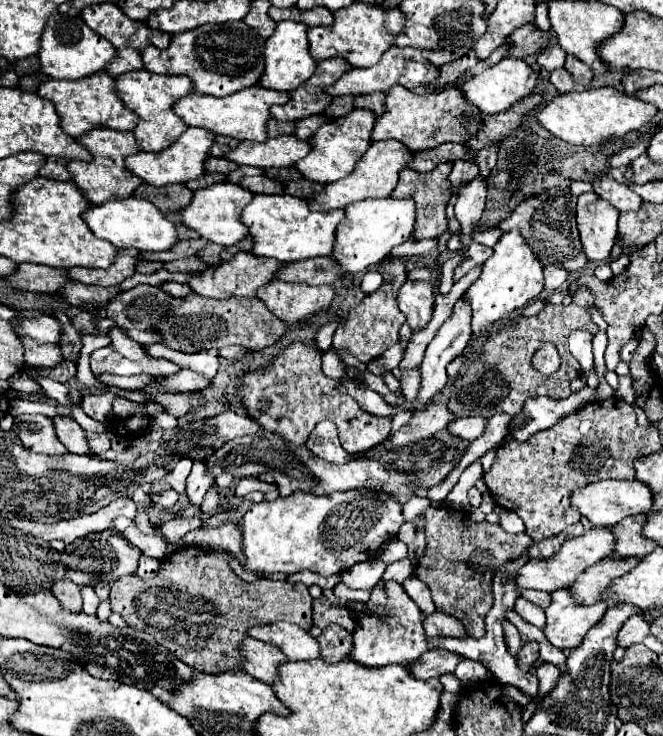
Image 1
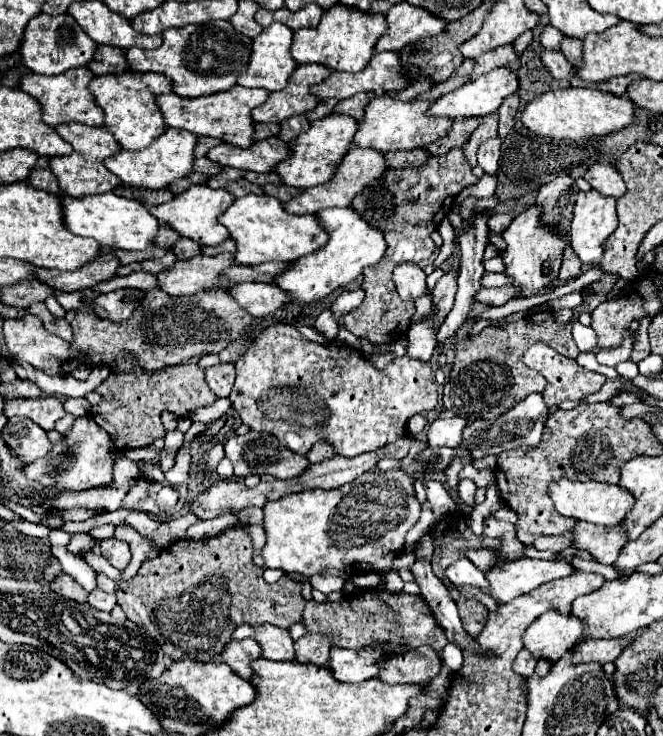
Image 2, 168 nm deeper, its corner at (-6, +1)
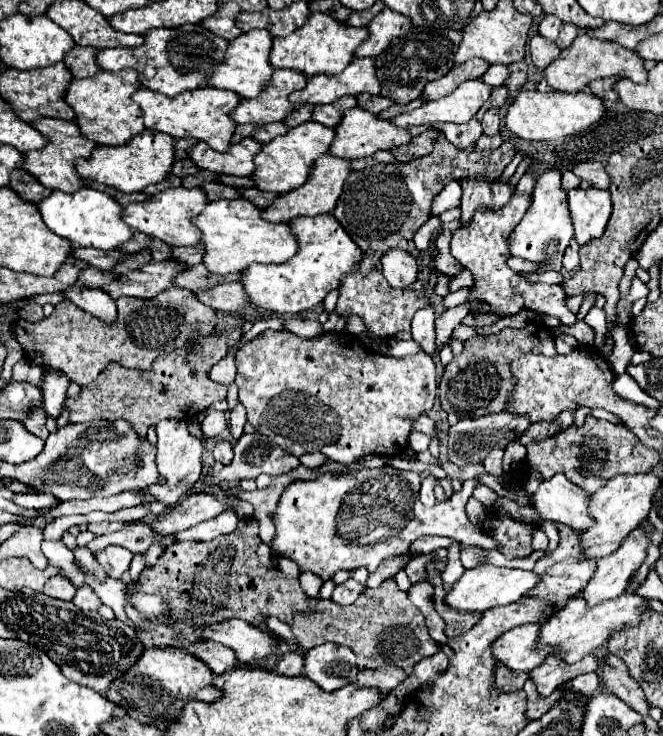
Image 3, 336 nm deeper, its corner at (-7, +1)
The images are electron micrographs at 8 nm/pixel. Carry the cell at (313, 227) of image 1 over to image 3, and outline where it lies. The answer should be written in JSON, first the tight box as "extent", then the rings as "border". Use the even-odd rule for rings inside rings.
{"extent":[194,199,298,275],"border":[[[248,199],[212,201],[200,215],[194,217],[196,227],[202,231],[206,247],[204,265],[210,273],[228,275],[240,273],[252,263],[284,263],[298,251],[298,239],[288,223],[270,223],[262,217],[262,209]]]}

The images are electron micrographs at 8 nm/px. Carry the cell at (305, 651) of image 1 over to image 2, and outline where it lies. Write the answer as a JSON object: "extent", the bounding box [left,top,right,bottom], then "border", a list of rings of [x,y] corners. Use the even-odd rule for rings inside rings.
{"extent":[231,625,295,661],"border":[[[239,625],[235,633],[231,635],[233,639],[245,639],[251,637],[259,641],[259,647],[263,649],[263,659],[271,661],[293,661],[295,651],[293,651],[293,639],[289,637],[287,629],[275,627],[275,625]]]}

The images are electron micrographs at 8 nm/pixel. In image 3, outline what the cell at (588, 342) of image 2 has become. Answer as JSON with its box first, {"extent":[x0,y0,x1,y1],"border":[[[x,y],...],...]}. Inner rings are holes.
{"extent":[450,193,576,325],"border":[[[514,193],[512,199],[504,205],[504,209],[500,209],[500,211],[480,211],[478,209],[468,227],[454,231],[452,243],[450,243],[452,255],[474,275],[474,285],[472,285],[468,301],[470,303],[486,301],[490,305],[490,309],[486,307],[484,313],[490,311],[490,313],[498,313],[498,315],[514,315],[522,307],[526,307],[526,309],[532,309],[532,311],[538,311],[544,315],[556,315],[562,321],[562,325],[574,325],[576,315],[570,313],[568,307],[562,303],[562,299],[566,299],[566,297],[564,297],[564,289],[560,285],[528,283],[506,265],[506,259],[510,257],[506,239],[508,239],[510,231],[516,227],[516,221],[520,221],[524,217],[528,205],[530,205],[530,197]]]}

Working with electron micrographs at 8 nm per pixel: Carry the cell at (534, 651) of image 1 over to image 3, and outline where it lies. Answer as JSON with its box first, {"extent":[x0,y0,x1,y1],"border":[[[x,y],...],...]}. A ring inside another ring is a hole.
{"extent":[496,663,528,693],"border":[[[502,663],[496,667],[496,685],[500,685],[500,689],[504,689],[506,693],[522,689],[522,685],[524,685],[526,679],[528,679],[528,673],[512,671],[510,667],[506,667]]]}

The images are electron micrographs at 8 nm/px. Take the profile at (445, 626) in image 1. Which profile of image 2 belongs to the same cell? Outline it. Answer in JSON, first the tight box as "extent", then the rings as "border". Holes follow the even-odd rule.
{"extent":[303,589,447,655],"border":[[[365,589],[351,593],[335,603],[317,603],[311,599],[303,611],[303,625],[307,635],[327,635],[329,641],[337,647],[363,649],[369,643],[379,643],[387,655],[391,655],[391,649],[407,651],[417,649],[419,645],[431,645],[439,653],[447,645],[447,637],[435,623],[433,613],[425,601],[419,595],[409,595],[405,591],[387,593],[385,589]]]}

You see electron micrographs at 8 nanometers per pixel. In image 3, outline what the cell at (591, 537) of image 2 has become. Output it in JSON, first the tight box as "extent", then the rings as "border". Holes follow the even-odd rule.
{"extent":[528,523,596,607],"border":[[[556,523],[556,527],[558,527],[558,533],[560,533],[560,545],[550,555],[538,559],[538,563],[534,565],[534,571],[544,575],[544,581],[540,581],[540,585],[536,585],[536,589],[532,589],[532,593],[528,593],[528,595],[538,595],[540,599],[552,601],[554,605],[562,607],[570,595],[582,591],[584,585],[588,585],[590,577],[596,571],[596,559],[584,557],[580,531],[574,531],[572,527],[560,525],[560,523]]]}

